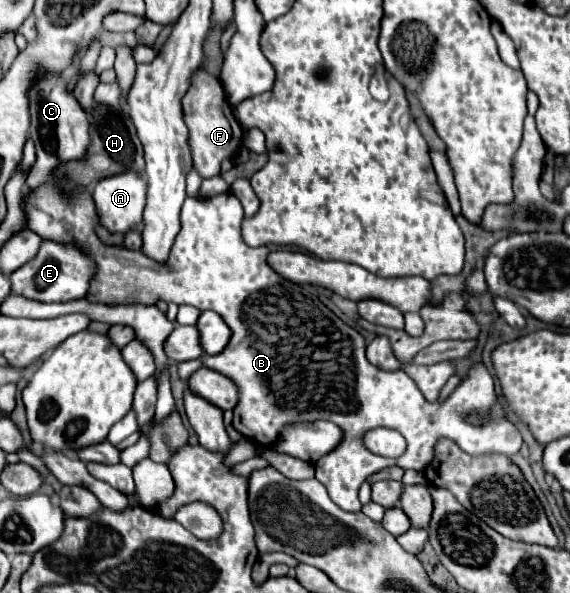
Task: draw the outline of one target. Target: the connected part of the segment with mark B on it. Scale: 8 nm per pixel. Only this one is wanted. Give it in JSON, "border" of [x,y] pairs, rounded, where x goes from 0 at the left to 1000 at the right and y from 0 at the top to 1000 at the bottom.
{"border":[[[82,309],[53,325],[42,329],[42,352],[49,386],[67,393],[74,403],[98,406],[109,413],[133,413],[144,420],[147,430],[154,430],[165,447],[168,460],[158,474],[154,508],[158,511],[182,511],[182,514],[274,514],[277,508],[309,511],[309,514],[340,514],[340,518],[361,518],[379,524],[393,541],[400,541],[400,551],[407,555],[407,575],[400,578],[400,589],[386,599],[365,599],[358,602],[358,616],[368,622],[379,622],[382,629],[393,629],[407,642],[418,646],[421,656],[421,676],[411,690],[411,720],[456,750],[463,757],[463,774],[477,781],[495,801],[509,808],[540,808],[547,804],[547,784],[533,781],[526,774],[512,774],[505,767],[491,767],[477,757],[477,747],[491,734],[491,723],[502,713],[516,710],[554,710],[572,707],[589,713],[604,730],[604,745],[589,750],[579,764],[561,771],[551,781],[554,808],[572,821],[579,841],[604,862],[633,862],[635,850],[628,840],[630,825],[644,806],[653,801],[653,791],[681,788],[681,771],[653,767],[639,754],[639,730],[656,720],[684,720],[709,734],[712,740],[712,761],[698,774],[691,774],[691,784],[705,791],[730,791],[740,794],[751,777],[758,774],[761,750],[772,737],[786,737],[796,747],[807,750],[811,761],[825,767],[842,764],[884,764],[902,767],[916,754],[916,734],[909,720],[898,710],[888,707],[860,707],[835,720],[821,713],[821,700],[832,693],[854,705],[856,691],[870,676],[868,646],[849,616],[832,616],[821,629],[821,636],[811,639],[811,646],[800,653],[800,659],[772,683],[772,680],[747,680],[744,666],[730,653],[730,646],[716,636],[709,626],[674,626],[642,605],[642,582],[639,568],[614,548],[607,548],[593,531],[586,531],[554,497],[554,491],[544,481],[523,481],[495,464],[488,464],[470,447],[470,417],[435,417],[421,400],[421,376],[428,369],[428,352],[421,339],[404,325],[386,325],[375,332],[326,332],[319,356],[316,356],[316,376],[319,386],[309,396],[309,406],[298,420],[295,440],[277,444],[263,437],[253,427],[221,420],[221,417],[200,417],[182,413],[165,390],[174,378],[172,363],[161,329],[153,319],[132,319],[118,327],[98,312]]]}

